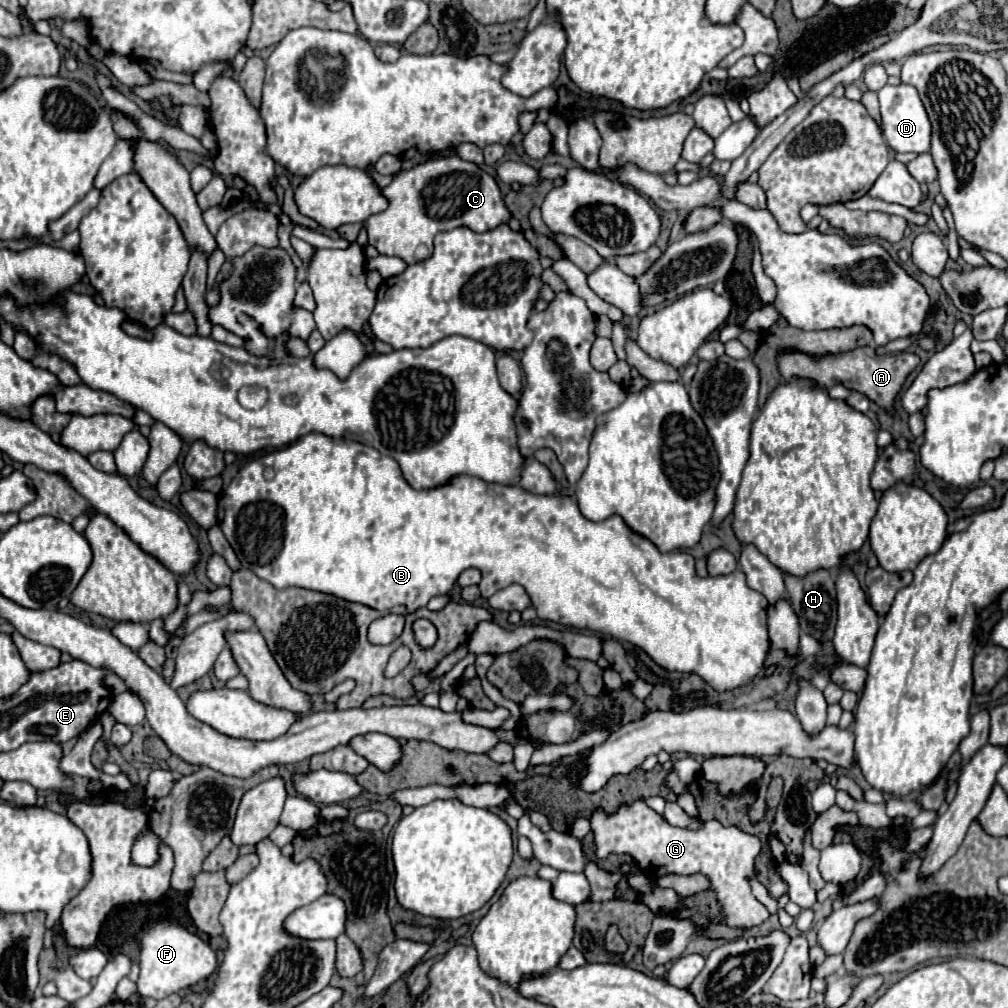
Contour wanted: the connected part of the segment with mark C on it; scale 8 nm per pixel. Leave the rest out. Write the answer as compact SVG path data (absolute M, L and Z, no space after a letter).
M456 153L396 173L382 193L388 199L388 209L368 217L368 245L376 247L380 255L394 255L406 263L414 263L414 251L418 245L432 249L432 239L438 231L450 231L464 225L476 233L484 233L510 219L510 211L502 201L494 177Z

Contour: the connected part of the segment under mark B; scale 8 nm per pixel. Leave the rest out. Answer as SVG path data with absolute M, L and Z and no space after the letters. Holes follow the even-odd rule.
M308 433L306 437L294 441L278 451L272 451L258 461L250 461L248 465L244 465L238 471L238 475L232 479L232 483L220 493L218 503L220 503L220 511L224 513L224 517L218 517L218 525L224 531L232 549L236 551L242 567L250 569L260 579L272 583L278 589L304 587L304 589L312 589L312 591L320 591L320 593L330 593L340 599L346 599L346 601L362 603L376 611L388 611L396 605L404 605L408 609L408 613L414 613L416 609L426 607L430 597L446 595L464 569L476 567L482 573L482 581L480 581L482 597L490 597L492 593L496 593L512 583L518 583L530 595L532 605L538 611L540 619L568 625L574 629L590 629L590 631L596 631L602 635L610 635L618 641L628 641L628 643L644 649L654 659L654 663L658 663L660 667L664 667L668 671L680 671L680 673L698 673L716 691L736 689L736 687L750 683L760 673L760 669L764 665L764 657L770 649L768 629L766 629L768 601L762 593L756 593L754 589L748 587L742 569L736 569L724 577L700 579L700 577L696 577L696 571L694 571L694 559L688 553L664 553L662 555L646 537L632 533L628 529L628 525L624 523L624 519L618 515L604 519L604 523L588 521L580 513L574 497L570 497L570 495L564 497L562 493L552 493L548 497L540 497L536 493L528 493L528 491L520 489L520 485L492 485L492 483L480 481L480 477L468 477L468 475L452 477L452 481L448 481L448 485L438 485L436 489L416 491L404 481L400 467L396 465L396 461L392 461L392 457L382 455L376 449L366 447L358 441L324 437L324 433ZM268 469L272 469L272 473L274 473L272 479L266 477Z

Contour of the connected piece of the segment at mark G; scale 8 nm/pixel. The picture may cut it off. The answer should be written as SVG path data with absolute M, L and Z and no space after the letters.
M642 799L622 805L616 813L606 813L604 809L594 809L592 817L592 833L596 843L596 855L600 859L610 853L630 855L642 873L652 877L662 877L668 873L678 875L694 875L704 873L712 881L712 889L716 891L718 901L724 909L724 919L730 927L756 927L770 917L768 909L756 901L750 891L746 877L754 875L754 859L762 849L762 843L756 835L744 833L738 827L724 827L718 821L708 821L700 831L672 827L664 817L652 811Z

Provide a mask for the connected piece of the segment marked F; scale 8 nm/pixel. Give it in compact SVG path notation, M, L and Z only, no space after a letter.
M154 923L150 929L142 933L140 943L140 979L138 979L138 993L142 997L164 999L172 993L182 989L194 987L200 981L206 981L218 969L218 955L216 951L204 943L198 935L186 931L178 923Z

